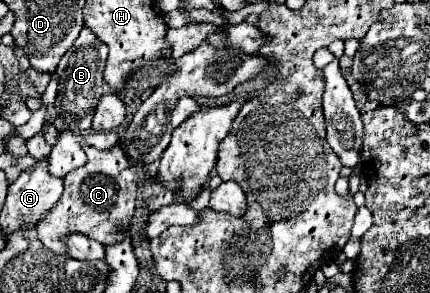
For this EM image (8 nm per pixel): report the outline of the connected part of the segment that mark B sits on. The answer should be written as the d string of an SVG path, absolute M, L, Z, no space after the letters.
M83 26L75 44L71 46L71 50L67 50L67 54L61 58L61 62L55 70L57 78L59 78L59 90L57 90L57 98L55 98L53 106L55 106L57 118L63 120L65 124L69 124L71 128L77 128L77 130L91 128L95 106L97 106L99 98L103 96L105 58L107 58L107 46L103 42L99 42L99 38L91 30L87 30L87 26Z

